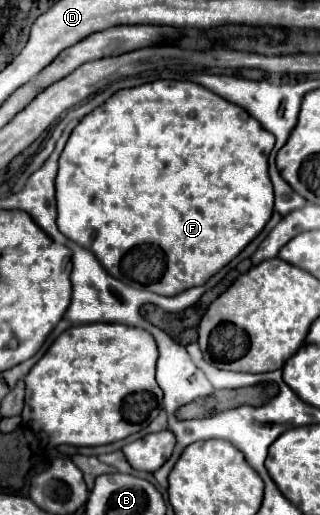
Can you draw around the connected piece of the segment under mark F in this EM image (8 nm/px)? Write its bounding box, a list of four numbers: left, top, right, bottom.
[57,81,275,295]

